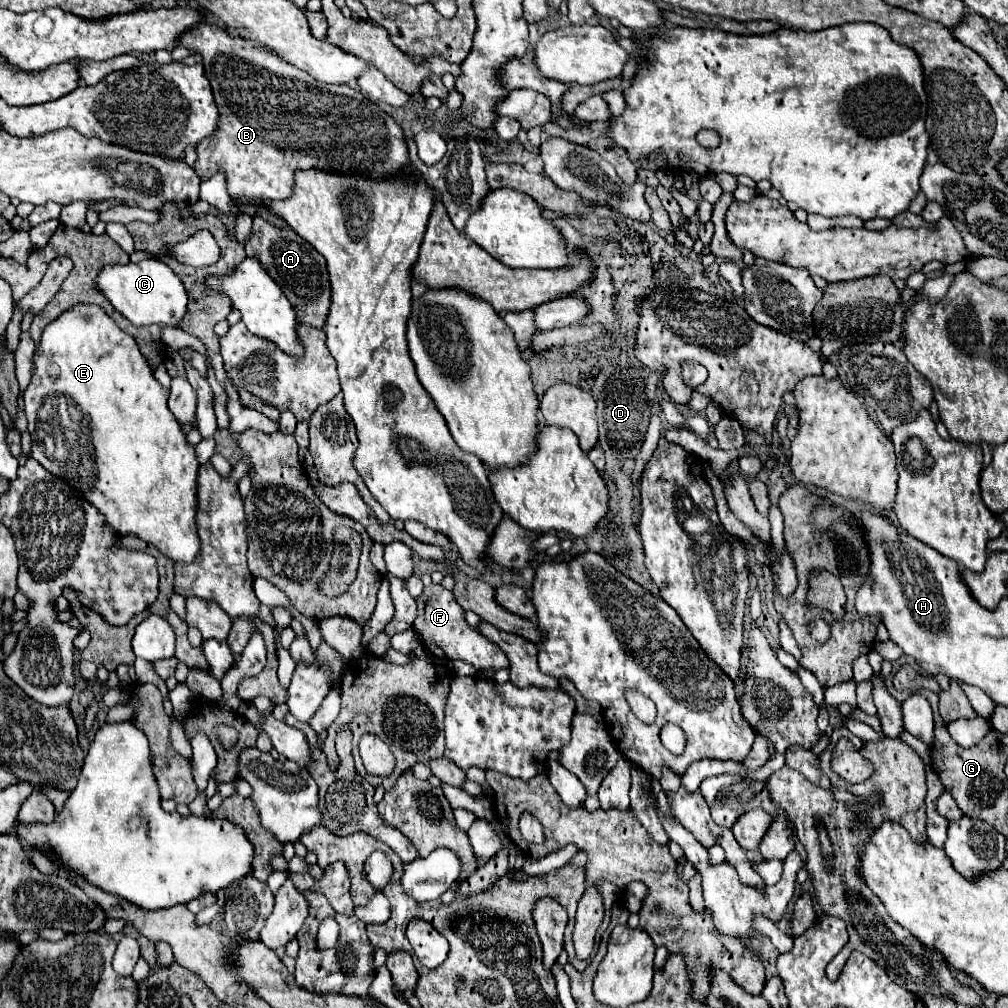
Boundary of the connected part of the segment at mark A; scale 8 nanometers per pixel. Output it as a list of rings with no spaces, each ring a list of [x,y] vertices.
[[[253,218],[253,234],[245,244],[247,256],[255,256],[261,266],[275,278],[289,302],[295,306],[297,320],[315,328],[323,328],[331,304],[331,286],[325,258],[291,228],[277,228],[265,218]]]

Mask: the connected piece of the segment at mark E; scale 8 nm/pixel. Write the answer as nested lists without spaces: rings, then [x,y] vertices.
[[[75,304],[73,308],[69,308],[67,312],[61,312],[61,316],[57,316],[51,324],[45,326],[45,330],[41,332],[39,348],[33,354],[33,378],[27,386],[27,390],[23,392],[25,414],[29,420],[29,434],[31,434],[31,456],[37,462],[41,462],[43,468],[53,472],[55,476],[61,476],[73,488],[81,490],[83,496],[93,506],[99,508],[99,512],[105,516],[105,520],[121,536],[135,534],[137,538],[155,544],[173,562],[193,562],[201,548],[201,542],[197,540],[197,524],[195,524],[195,510],[197,510],[197,494],[195,494],[197,474],[195,472],[199,472],[199,462],[195,456],[195,448],[187,442],[187,438],[181,430],[181,424],[177,424],[175,416],[167,408],[167,396],[169,396],[169,390],[163,388],[155,380],[153,370],[147,364],[145,356],[139,352],[135,340],[129,334],[125,334],[121,328],[117,328],[117,324],[99,306],[89,306],[89,304]]]

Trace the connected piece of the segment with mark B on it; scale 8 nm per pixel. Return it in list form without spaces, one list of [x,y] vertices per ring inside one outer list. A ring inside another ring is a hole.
[[[201,22],[189,28],[177,38],[177,46],[201,54],[205,76],[211,82],[221,114],[217,134],[197,146],[195,172],[201,180],[209,180],[217,172],[225,174],[227,190],[239,204],[245,200],[243,206],[247,206],[247,202],[249,206],[255,206],[261,200],[289,198],[293,194],[293,174],[297,170],[317,168],[339,174],[357,174],[369,180],[385,180],[393,176],[399,178],[411,166],[403,128],[361,92],[349,86],[329,88],[329,84],[313,80],[305,70],[285,62],[269,48],[253,40],[243,40],[241,36],[231,36],[217,24]]]

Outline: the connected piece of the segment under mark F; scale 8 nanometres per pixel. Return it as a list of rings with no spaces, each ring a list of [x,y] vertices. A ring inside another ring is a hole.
[[[431,584],[417,598],[417,604],[419,604],[419,614],[413,628],[421,636],[421,642],[431,656],[441,658],[443,654],[445,658],[451,658],[451,660],[459,658],[459,660],[471,662],[479,670],[497,670],[497,668],[509,666],[509,660],[501,652],[501,648],[465,622],[465,610],[457,604],[453,592],[445,590],[441,584]]]

